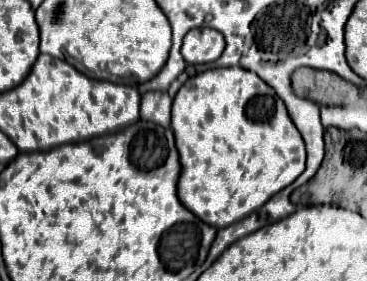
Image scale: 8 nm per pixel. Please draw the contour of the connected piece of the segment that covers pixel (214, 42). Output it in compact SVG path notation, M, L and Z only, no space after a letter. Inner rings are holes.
M203 27L203 29L191 29L183 39L183 57L191 65L199 63L211 63L221 57L225 49L225 39L219 31Z

